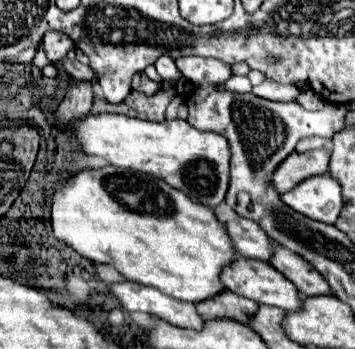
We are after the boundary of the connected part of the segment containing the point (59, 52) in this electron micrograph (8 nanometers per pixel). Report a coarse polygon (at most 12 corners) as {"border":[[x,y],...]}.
{"border":[[47,32],[43,48],[49,62],[63,60],[75,44],[63,32]]}

